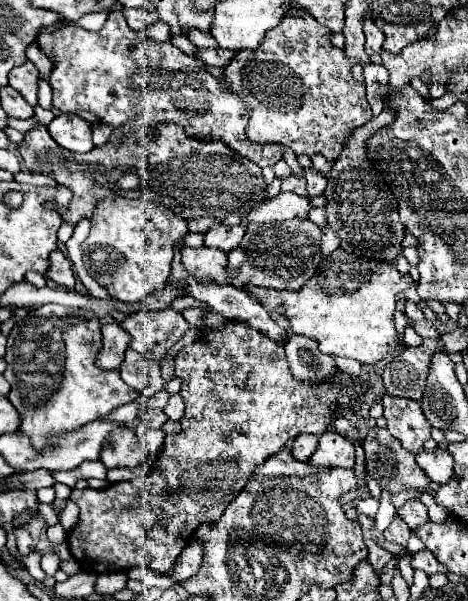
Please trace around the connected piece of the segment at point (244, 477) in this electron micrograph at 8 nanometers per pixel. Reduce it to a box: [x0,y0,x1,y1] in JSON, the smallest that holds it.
[68,322,368,574]

